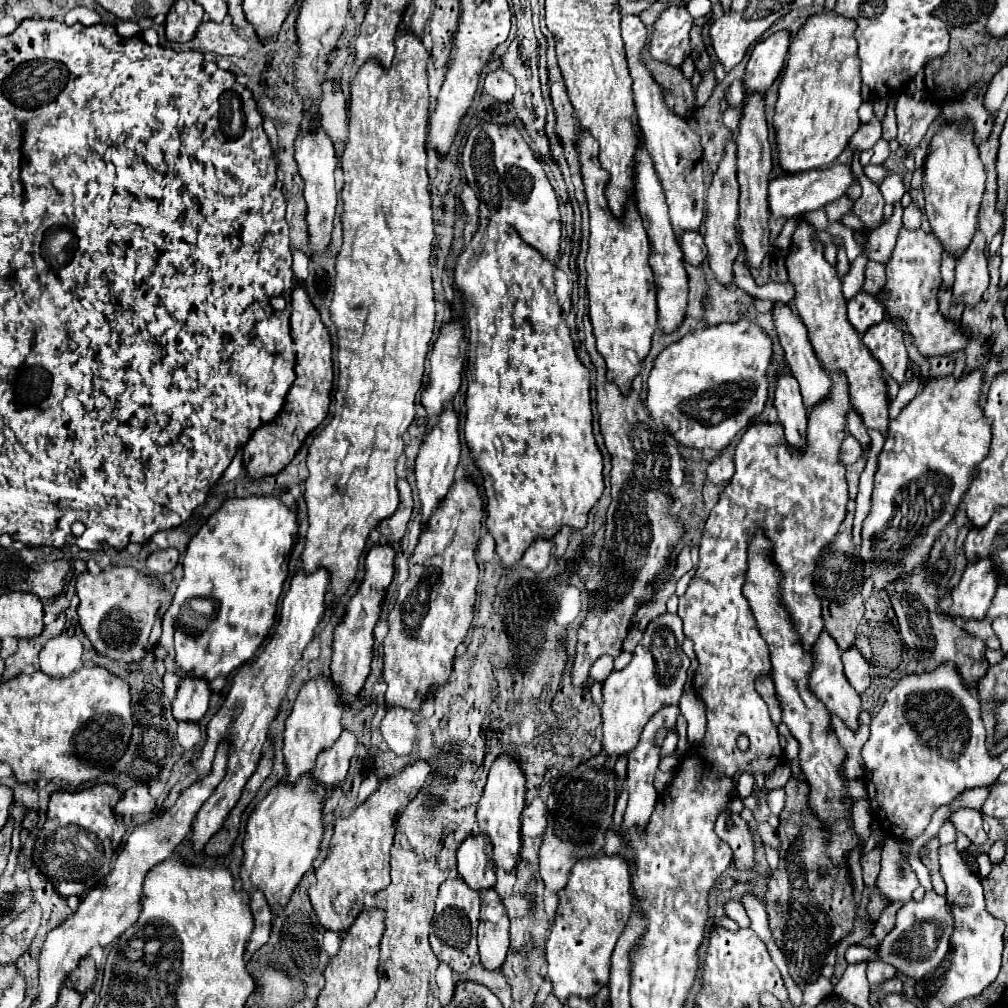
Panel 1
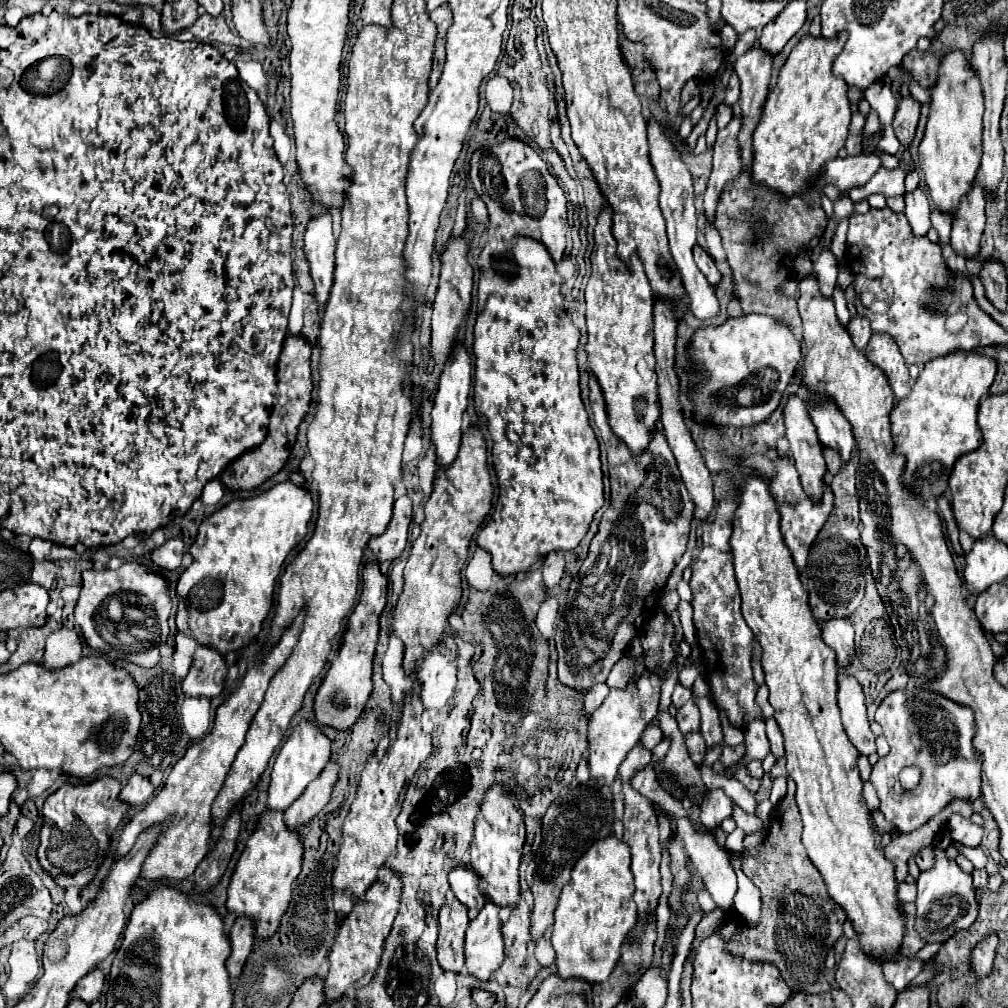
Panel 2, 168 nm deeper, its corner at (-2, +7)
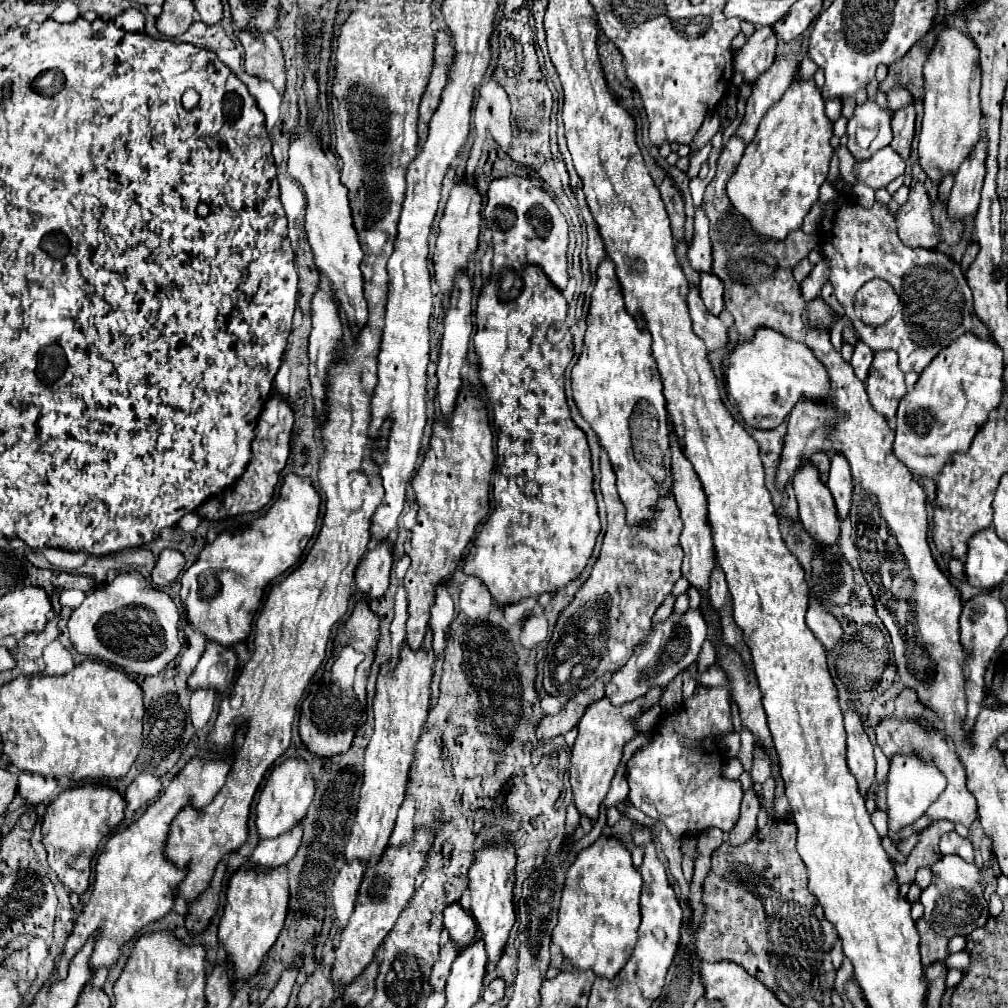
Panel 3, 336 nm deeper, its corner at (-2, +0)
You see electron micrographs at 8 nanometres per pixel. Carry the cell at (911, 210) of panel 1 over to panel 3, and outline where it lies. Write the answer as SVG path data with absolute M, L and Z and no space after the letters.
M921 183L911 187L907 203L899 207L899 211L895 213L895 221L903 245L925 247L925 249L935 249L939 245L937 227L931 221L929 207L931 203L925 187Z

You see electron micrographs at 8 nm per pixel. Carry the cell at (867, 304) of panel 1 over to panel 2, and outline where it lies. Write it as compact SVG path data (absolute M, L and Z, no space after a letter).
M857 316L857 318L851 320L847 332L849 332L849 336L851 336L851 340L853 340L853 344L855 344L857 350L863 350L867 346L869 338L871 338L869 322L865 318L861 318L861 316Z

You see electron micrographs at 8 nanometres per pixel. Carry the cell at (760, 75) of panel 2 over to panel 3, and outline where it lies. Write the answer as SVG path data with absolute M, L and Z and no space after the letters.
M769 27L757 29L747 39L747 43L737 51L733 69L743 75L745 83L753 85L759 79L759 75L763 75L775 61L775 47L777 47L777 39L773 29Z

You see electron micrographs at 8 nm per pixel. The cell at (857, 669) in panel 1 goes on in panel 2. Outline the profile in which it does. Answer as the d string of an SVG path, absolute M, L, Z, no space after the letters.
M835 618L835 620L823 620L821 630L825 644L831 646L837 654L837 664L847 666L851 658L857 654L853 644L853 626L845 618Z

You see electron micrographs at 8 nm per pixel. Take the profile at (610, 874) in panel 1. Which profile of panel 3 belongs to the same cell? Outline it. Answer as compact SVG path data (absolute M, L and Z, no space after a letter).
M599 837L591 847L583 849L573 865L567 871L567 881L563 889L563 899L559 907L559 923L553 929L553 943L561 947L561 953L569 963L579 971L593 971L597 977L615 979L615 975L627 963L639 929L639 893L641 893L641 875L633 867L631 853L615 837Z

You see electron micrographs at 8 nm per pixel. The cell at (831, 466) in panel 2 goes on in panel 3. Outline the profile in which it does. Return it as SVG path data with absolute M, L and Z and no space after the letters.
M815 453L811 457L811 461L817 465L817 469L821 473L821 481L825 483L827 481L827 475L829 475L829 455L827 453Z

